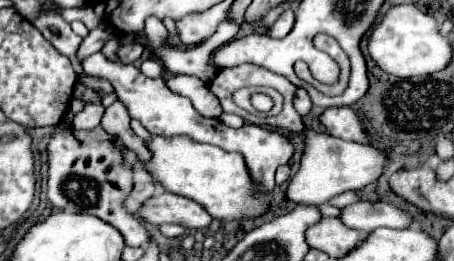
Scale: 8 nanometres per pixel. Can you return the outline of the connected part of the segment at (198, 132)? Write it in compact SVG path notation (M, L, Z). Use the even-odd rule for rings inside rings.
M96 52L96 54L92 54L84 60L82 68L88 76L108 80L114 86L114 92L116 92L118 100L126 106L130 118L136 118L150 134L158 134L158 136L164 136L164 138L188 136L190 140L214 144L214 146L218 146L226 152L240 152L246 158L246 164L250 168L252 178L260 180L268 190L274 188L276 168L280 164L288 164L294 156L294 142L292 142L290 136L286 136L278 130L270 130L270 128L262 128L262 126L254 126L254 124L244 124L242 128L236 130L236 128L230 128L230 126L222 124L220 120L204 118L194 110L190 100L186 100L184 96L174 94L164 84L162 78L148 78L134 64L114 62L114 60L108 60L102 52Z

